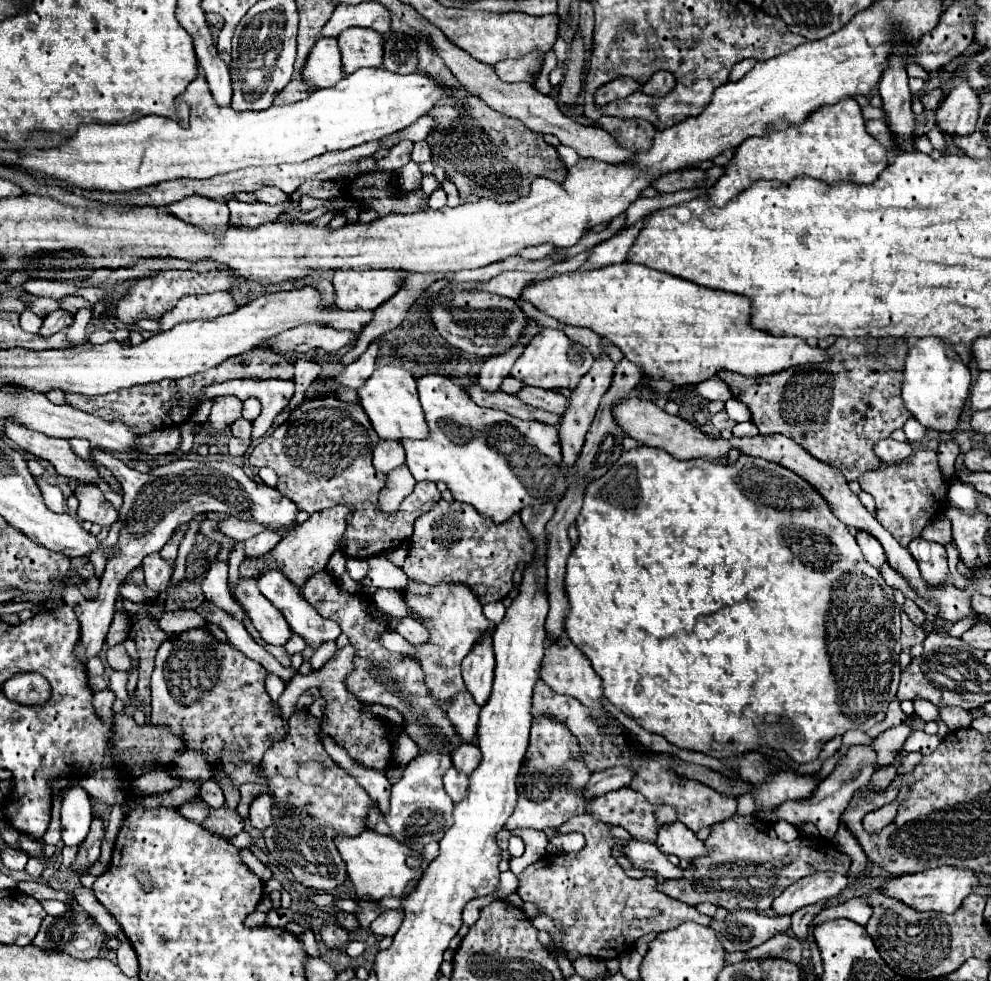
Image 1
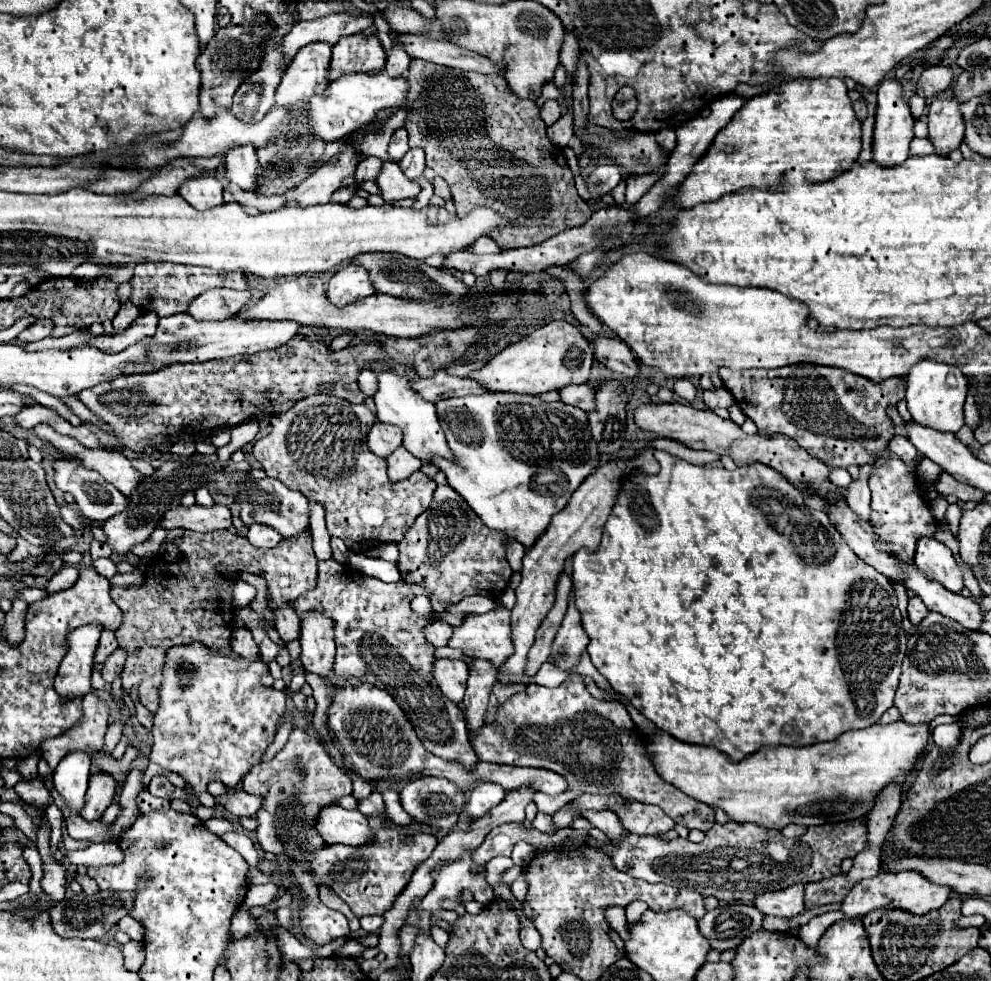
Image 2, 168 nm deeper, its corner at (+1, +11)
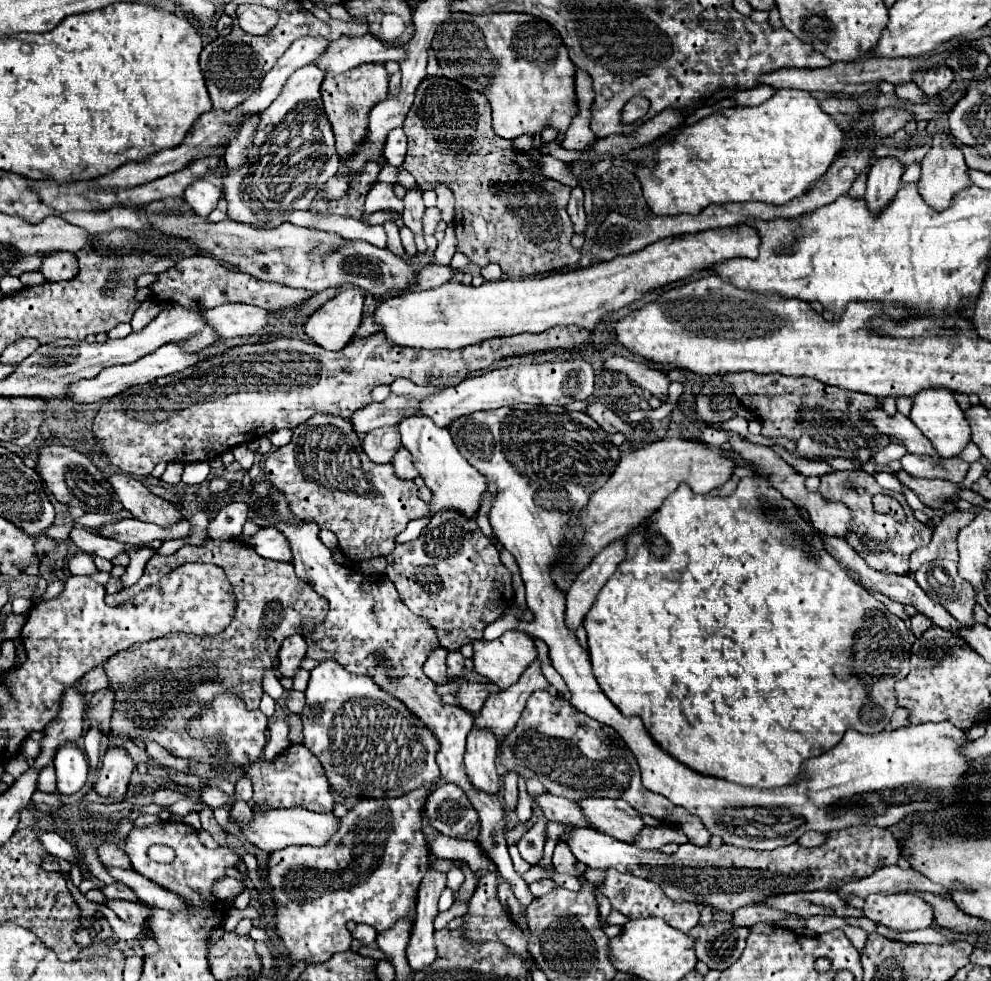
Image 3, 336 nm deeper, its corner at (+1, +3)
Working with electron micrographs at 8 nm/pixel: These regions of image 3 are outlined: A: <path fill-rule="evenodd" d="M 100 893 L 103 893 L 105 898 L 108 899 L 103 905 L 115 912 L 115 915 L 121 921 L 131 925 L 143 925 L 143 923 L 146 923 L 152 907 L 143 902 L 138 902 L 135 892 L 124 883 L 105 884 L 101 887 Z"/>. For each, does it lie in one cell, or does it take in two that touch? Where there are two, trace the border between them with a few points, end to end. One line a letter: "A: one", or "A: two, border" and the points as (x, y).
A: two, border (108, 900), (110, 898), (118, 898), (137, 902)

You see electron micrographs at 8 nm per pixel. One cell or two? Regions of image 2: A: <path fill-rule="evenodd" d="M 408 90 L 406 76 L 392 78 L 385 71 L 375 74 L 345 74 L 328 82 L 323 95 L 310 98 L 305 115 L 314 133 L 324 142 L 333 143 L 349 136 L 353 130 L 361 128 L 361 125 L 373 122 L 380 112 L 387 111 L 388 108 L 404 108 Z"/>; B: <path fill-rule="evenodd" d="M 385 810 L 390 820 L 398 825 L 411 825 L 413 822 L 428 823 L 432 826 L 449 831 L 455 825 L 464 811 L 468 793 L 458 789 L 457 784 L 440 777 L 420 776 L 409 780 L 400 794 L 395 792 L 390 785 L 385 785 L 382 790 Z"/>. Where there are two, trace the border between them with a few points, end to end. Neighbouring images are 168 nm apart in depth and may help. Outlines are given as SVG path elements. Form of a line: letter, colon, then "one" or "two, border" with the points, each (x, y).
A: one
B: two, border (400, 794), (399, 802), (401, 807), (414, 821)

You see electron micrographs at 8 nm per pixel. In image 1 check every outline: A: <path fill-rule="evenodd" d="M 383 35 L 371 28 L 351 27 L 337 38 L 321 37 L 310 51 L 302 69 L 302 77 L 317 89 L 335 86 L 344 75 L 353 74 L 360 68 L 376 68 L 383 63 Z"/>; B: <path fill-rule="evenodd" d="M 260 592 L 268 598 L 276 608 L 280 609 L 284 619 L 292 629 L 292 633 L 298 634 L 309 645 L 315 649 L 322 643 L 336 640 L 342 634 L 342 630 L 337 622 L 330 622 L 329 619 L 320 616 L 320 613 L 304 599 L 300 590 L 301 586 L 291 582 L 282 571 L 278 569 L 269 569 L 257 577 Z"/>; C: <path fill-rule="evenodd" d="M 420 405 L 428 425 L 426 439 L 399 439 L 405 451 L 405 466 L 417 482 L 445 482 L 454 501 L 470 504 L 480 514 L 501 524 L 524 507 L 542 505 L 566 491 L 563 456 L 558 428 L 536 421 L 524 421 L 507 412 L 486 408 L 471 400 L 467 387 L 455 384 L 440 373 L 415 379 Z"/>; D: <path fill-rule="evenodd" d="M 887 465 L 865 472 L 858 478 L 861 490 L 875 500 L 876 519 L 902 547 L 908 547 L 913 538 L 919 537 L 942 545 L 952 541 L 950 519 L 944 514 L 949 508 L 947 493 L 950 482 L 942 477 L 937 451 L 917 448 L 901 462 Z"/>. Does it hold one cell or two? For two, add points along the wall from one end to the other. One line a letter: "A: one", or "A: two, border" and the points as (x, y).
A: two, border (337, 38), (342, 71), (345, 74)
B: one
C: one
D: two, border (943, 514), (934, 517), (921, 530), (921, 536)

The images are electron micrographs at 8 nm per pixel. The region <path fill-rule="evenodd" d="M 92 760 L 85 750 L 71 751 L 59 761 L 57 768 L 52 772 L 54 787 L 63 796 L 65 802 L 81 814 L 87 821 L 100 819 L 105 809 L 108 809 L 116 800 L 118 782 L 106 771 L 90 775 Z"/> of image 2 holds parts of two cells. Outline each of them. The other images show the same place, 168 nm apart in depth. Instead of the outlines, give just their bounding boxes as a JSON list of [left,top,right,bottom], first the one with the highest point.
[[52,750,92,812],[79,771,118,821]]

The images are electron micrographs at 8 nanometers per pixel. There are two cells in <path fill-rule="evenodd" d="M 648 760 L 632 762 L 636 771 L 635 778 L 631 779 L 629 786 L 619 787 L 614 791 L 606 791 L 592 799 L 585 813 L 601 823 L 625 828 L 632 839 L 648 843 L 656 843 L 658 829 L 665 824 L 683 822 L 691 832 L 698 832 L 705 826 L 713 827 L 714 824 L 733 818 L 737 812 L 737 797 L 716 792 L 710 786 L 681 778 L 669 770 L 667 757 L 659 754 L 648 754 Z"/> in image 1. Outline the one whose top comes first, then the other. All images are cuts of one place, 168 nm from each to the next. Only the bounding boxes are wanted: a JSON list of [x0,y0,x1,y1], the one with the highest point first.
[[629,754,737,832],[585,786,678,843]]

